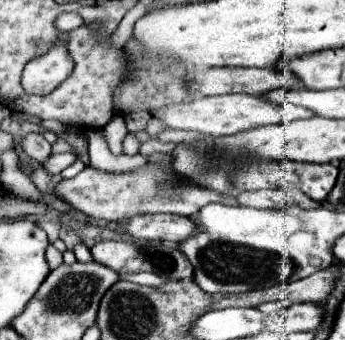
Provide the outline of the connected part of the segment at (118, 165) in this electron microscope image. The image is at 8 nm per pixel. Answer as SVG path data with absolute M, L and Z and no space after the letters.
M90 129L86 131L86 137L88 137L88 151L90 151L90 165L94 165L94 169L102 169L106 173L128 173L130 169L138 169L150 163L148 157L142 153L114 155L104 139L102 129Z

